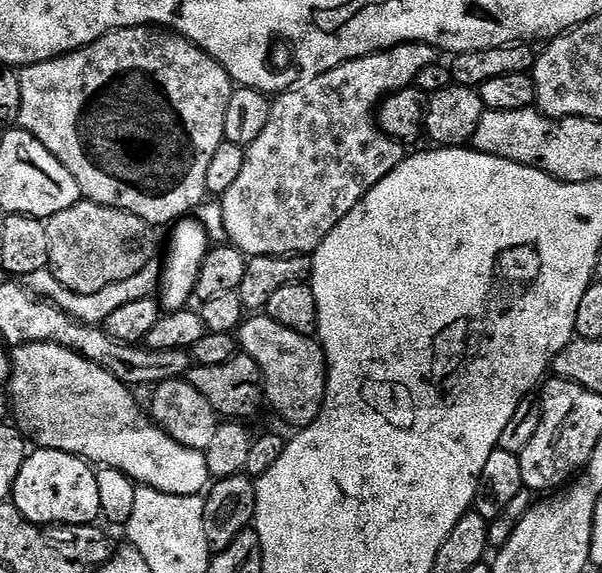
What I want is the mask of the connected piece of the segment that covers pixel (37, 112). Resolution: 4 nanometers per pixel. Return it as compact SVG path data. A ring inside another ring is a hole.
M140 25L130 29L116 29L107 35L103 35L95 43L84 45L82 49L74 53L64 53L62 57L56 57L50 61L40 61L34 65L26 65L19 73L19 119L17 125L25 129L67 171L71 171L75 183L79 183L79 191L86 201L94 201L103 207L119 207L123 211L131 211L131 215L139 215L151 227L157 225L172 226L174 223L188 218L189 213L198 208L206 200L207 194L207 166L211 164L211 158L225 139L225 124L227 123L227 103L231 103L235 83L229 78L229 72L221 66L211 55L207 55L195 43L191 43L186 37L181 37L164 27L150 27Z

